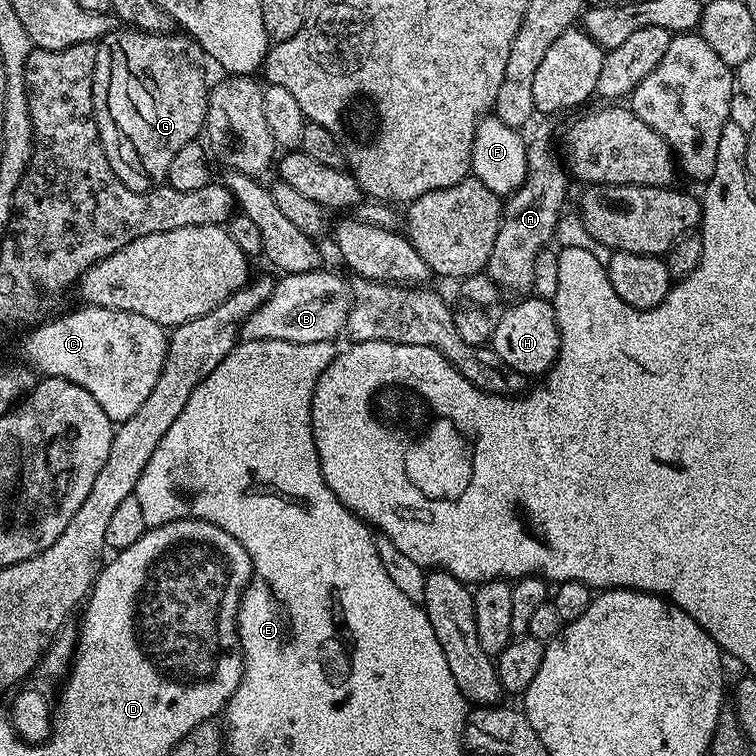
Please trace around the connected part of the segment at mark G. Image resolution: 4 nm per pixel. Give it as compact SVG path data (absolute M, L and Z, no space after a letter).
M124 26L117 31L107 32L96 44L96 65L94 66L94 74L92 75L92 105L94 106L94 114L96 115L100 144L104 147L104 153L114 170L114 174L118 174L118 178L130 190L148 192L154 187L163 185L168 179L170 162L174 158L174 154L178 154L178 150L182 150L182 146L193 143L199 137L196 136L199 132L201 135L205 131L208 118L208 90L210 80L204 77L203 63L205 64L205 61L202 59L199 44L187 34L141 32L133 27Z

